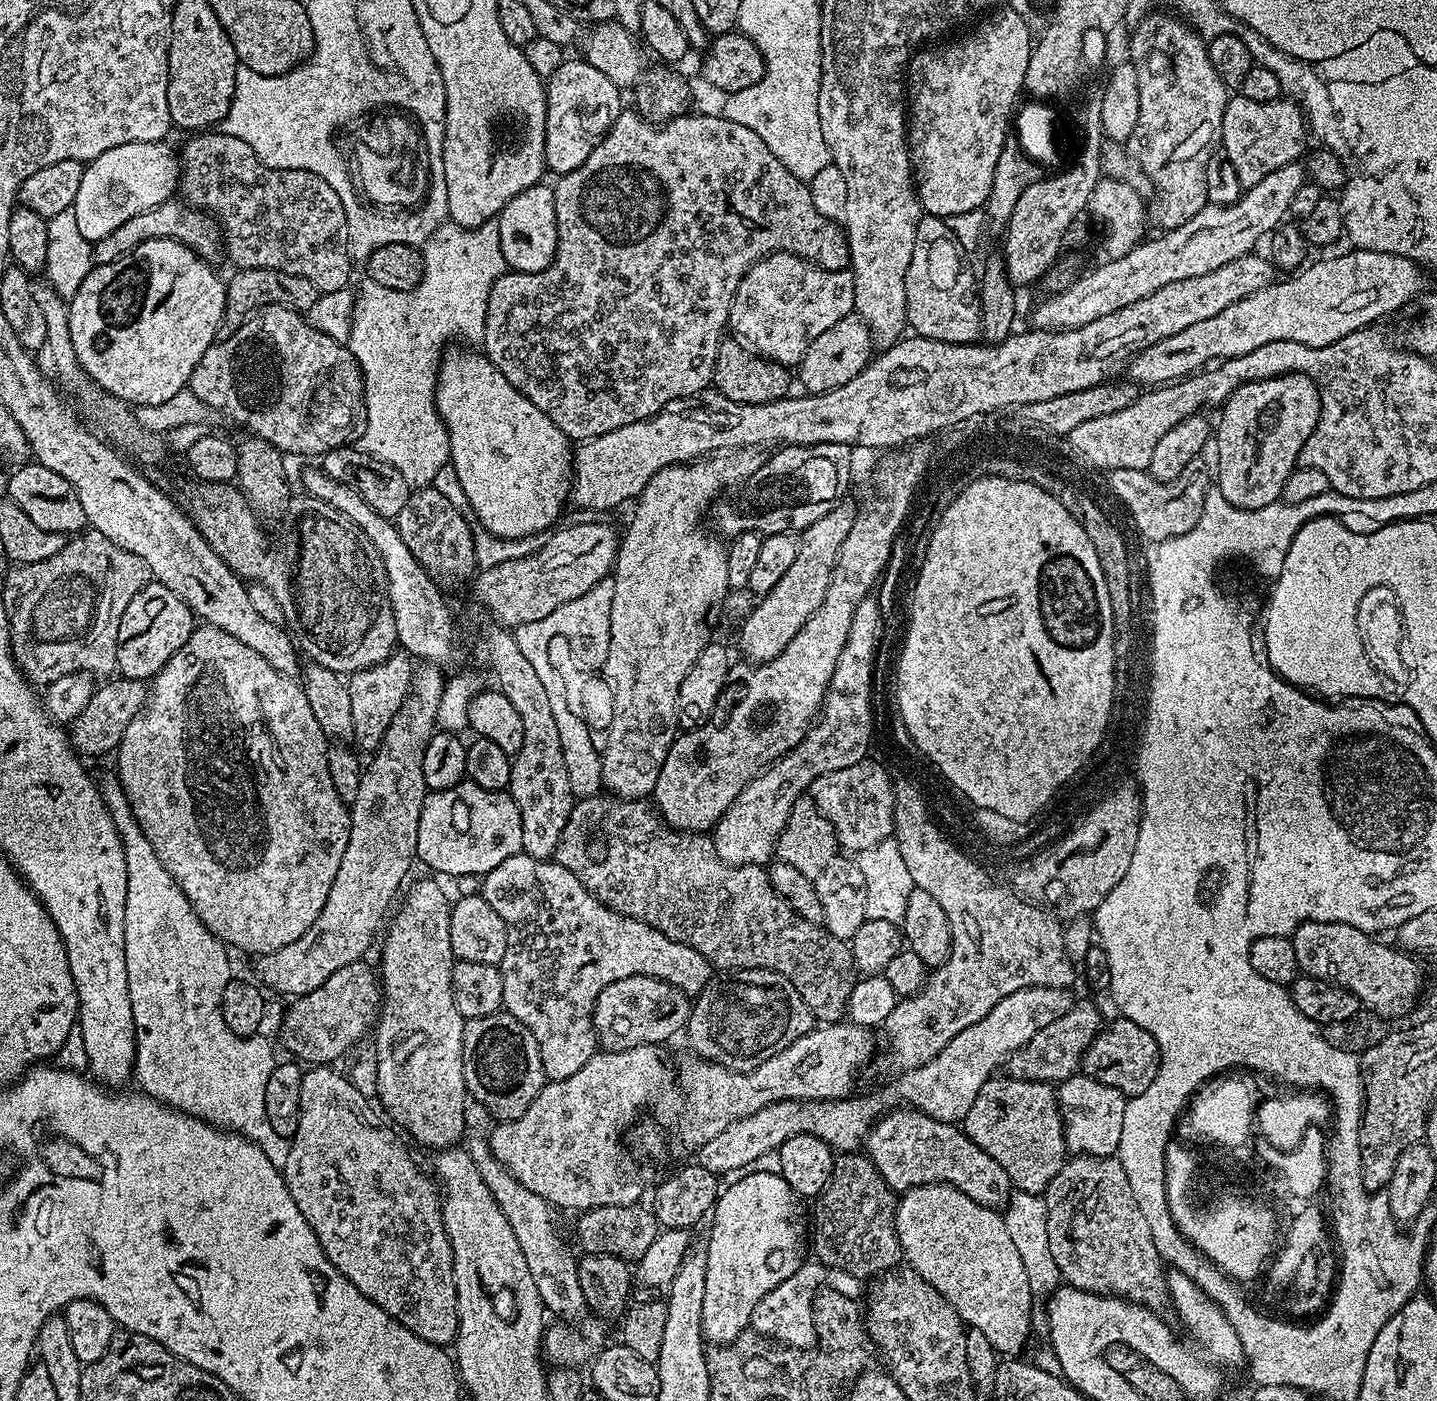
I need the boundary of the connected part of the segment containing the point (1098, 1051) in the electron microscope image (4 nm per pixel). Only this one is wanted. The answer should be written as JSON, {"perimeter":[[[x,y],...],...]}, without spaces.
{"perimeter":[[[1117,1018],[1113,1024],[1105,1023],[1100,1033],[1088,1043],[1082,1061],[1083,1075],[1094,1078],[1106,1086],[1114,1086],[1125,1096],[1131,1098],[1142,1094],[1154,1082],[1160,1069],[1160,1051],[1158,1042],[1142,1026],[1123,1018]]]}

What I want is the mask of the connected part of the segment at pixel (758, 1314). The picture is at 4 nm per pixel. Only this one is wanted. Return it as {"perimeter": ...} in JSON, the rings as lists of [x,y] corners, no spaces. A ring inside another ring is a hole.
{"perimeter":[[[805,1262],[797,1272],[790,1274],[790,1278],[786,1278],[786,1282],[774,1286],[774,1290],[770,1290],[770,1294],[766,1294],[766,1298],[754,1306],[751,1331],[790,1348],[814,1342],[812,1324],[808,1324],[808,1300],[812,1299],[817,1284],[824,1283],[833,1283],[836,1288],[840,1288],[840,1292],[862,1292],[861,1277],[851,1276],[837,1268],[827,1268],[819,1262]]]}

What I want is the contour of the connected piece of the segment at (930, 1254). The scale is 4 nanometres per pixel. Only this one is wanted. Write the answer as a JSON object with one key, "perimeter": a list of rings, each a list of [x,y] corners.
{"perimeter":[[[927,1184],[911,1188],[899,1197],[896,1205],[896,1233],[900,1251],[907,1267],[916,1273],[938,1294],[942,1294],[954,1306],[968,1328],[982,1331],[999,1355],[1016,1356],[1023,1350],[1030,1336],[1032,1324],[1032,1303],[1026,1268],[1007,1233],[1003,1215],[993,1208],[966,1198],[962,1190],[949,1184]]]}

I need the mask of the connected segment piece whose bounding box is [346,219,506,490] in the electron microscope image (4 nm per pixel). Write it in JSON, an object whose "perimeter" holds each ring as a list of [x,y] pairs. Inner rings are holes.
{"perimeter":[[[495,219],[479,224],[476,228],[463,228],[461,224],[445,222],[422,246],[422,271],[420,280],[409,292],[389,288],[377,288],[365,283],[360,296],[355,297],[352,329],[346,347],[360,367],[364,385],[364,413],[366,430],[362,437],[363,451],[373,461],[392,468],[409,489],[429,487],[435,476],[450,464],[448,432],[436,410],[436,347],[451,332],[458,332],[462,339],[480,338],[484,335],[486,302],[492,284],[506,271],[502,246],[498,242],[498,226]]]}

